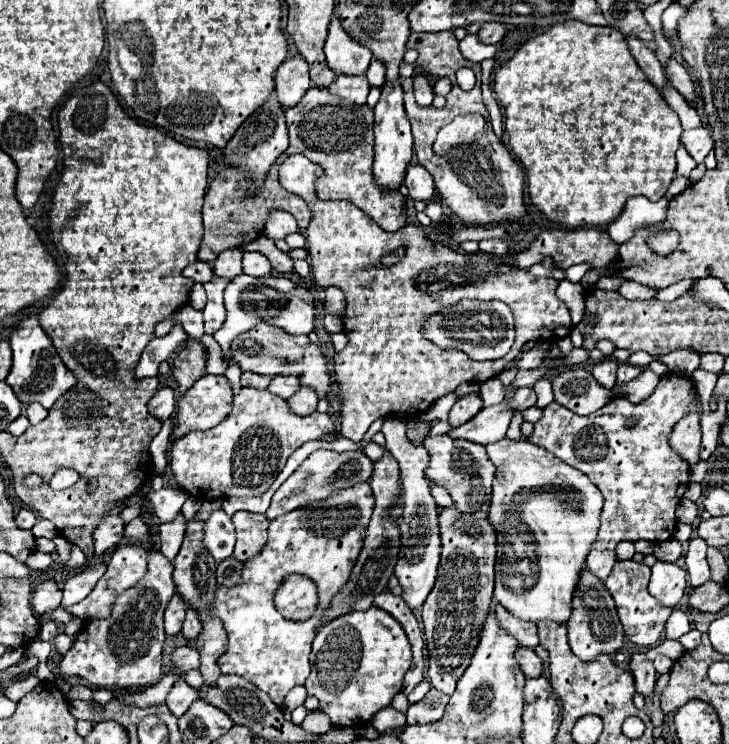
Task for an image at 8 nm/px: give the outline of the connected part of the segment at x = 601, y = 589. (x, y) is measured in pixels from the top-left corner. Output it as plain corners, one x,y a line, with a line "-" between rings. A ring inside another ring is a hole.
586,567
584,571
580,571
580,579
578,579
578,585
572,597
572,615
566,621
566,627
568,627
570,649
582,661
592,661
604,653
612,655
620,651
624,643
624,631
620,627
614,599
610,591
604,587
604,583
596,575
592,575
592,571
588,571

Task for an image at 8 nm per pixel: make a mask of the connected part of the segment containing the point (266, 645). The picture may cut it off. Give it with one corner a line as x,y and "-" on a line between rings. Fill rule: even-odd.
358,483
354,487
336,489
336,491
332,491
332,495
328,499
312,503
312,505
330,505
330,507
296,509
296,511
290,511
290,513
274,519
268,529
268,543
266,543
264,551
256,559
252,559
252,563
250,561
244,563
242,583
238,583
236,587
218,587
216,601
214,601
214,615
222,619
224,629
228,633
228,651
218,659
222,673
224,675
230,675
230,673
240,675
240,677
252,681
256,687
266,691
276,705
282,705
286,693
296,685
304,685
306,677
310,675
308,655
310,655
312,639
322,623
322,615
328,609
332,595
336,595
336,591
348,581
348,575
360,555
364,533
366,533
366,527
368,527
372,509
374,509
374,495
372,495
372,489
368,483
-
288,575
302,575
302,577
306,575
308,579
312,579
316,583
318,607
314,611
314,617
310,617
306,621
288,621
276,611
274,591

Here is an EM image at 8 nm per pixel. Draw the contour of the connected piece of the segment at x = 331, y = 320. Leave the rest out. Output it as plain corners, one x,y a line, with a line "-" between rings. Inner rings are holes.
326,315
326,317
324,317
324,329
326,329
326,333
330,333
330,335
344,331
342,319
340,319
340,317
334,317
334,315

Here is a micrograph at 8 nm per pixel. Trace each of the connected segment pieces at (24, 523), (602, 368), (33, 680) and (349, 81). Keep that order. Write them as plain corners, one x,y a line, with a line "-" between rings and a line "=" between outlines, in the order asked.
22,509
18,513
18,517
16,517
16,525
20,529
32,529
36,525
36,515
32,511
28,511
28,509
=
604,359
594,365
592,375
600,385
604,385
606,389
612,389
616,383
616,369
618,369
618,363
614,359
=
30,675
30,677
26,677
26,679
20,679
20,681
10,683
2,693
4,693
6,697
10,697
12,701
20,701
20,699
22,699
28,691
32,691
38,683
40,683
40,679
38,679
36,675
=
338,73
336,81
328,89
332,91
332,95
344,97
344,99
352,99
358,105
364,105
366,97
368,97
368,91
370,91
370,85
368,85
366,75
344,75
344,73

